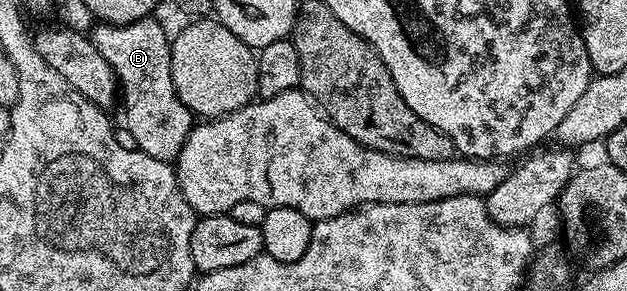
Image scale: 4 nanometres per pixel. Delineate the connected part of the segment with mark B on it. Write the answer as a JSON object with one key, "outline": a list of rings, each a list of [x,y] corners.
{"outline":[[[148,16],[123,25],[104,22],[96,25],[96,30],[90,31],[89,37],[97,52],[105,56],[109,68],[113,68],[115,79],[119,81],[122,121],[133,132],[138,150],[153,156],[153,160],[174,163],[193,129],[193,115],[185,104],[181,104],[177,88],[173,88],[171,38],[157,19]]]}

